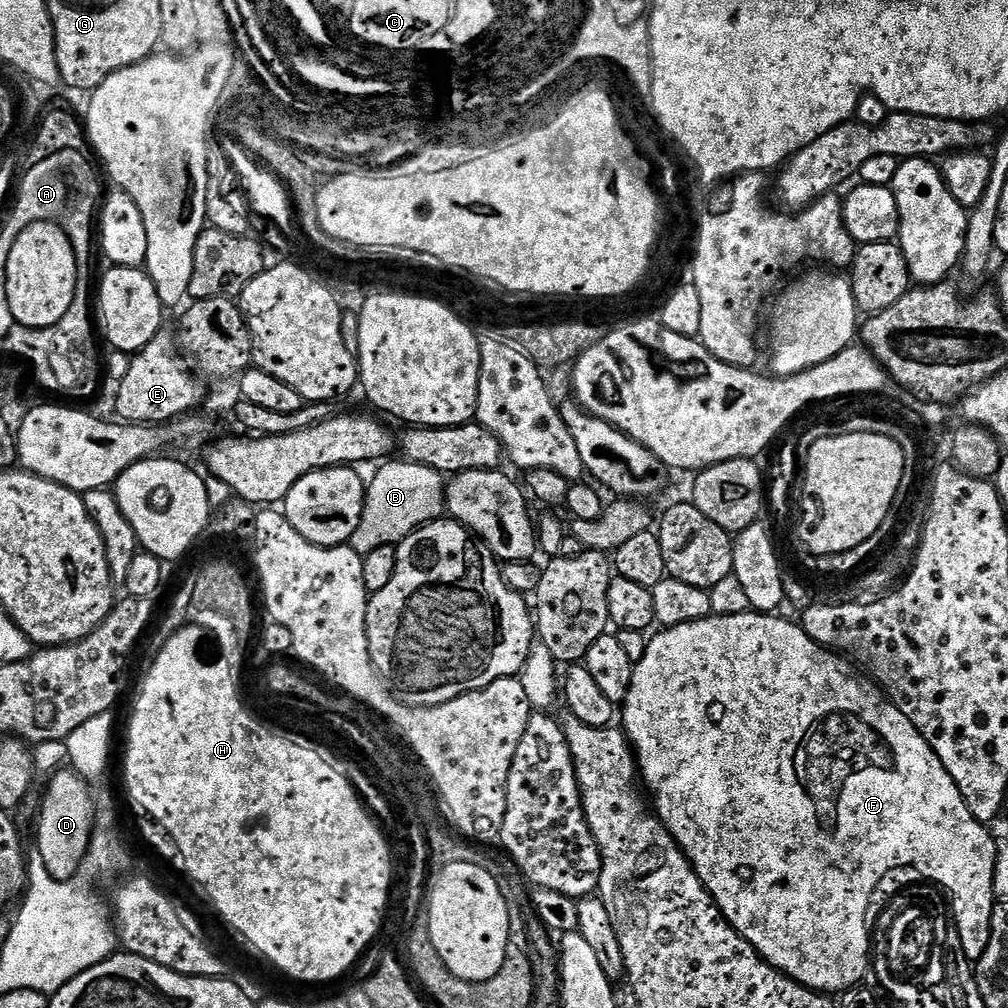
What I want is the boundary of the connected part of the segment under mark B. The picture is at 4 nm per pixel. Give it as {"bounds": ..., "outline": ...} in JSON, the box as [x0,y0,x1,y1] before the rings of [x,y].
{"bounds":[350,459,446,556],"outline":[[[393,459],[384,462],[373,474],[372,480],[367,481],[364,494],[364,509],[362,518],[358,522],[358,530],[354,530],[350,546],[361,556],[370,554],[370,550],[378,550],[378,546],[390,546],[401,544],[410,533],[418,531],[423,524],[431,524],[432,521],[441,519],[446,512],[446,477],[444,473],[434,470],[430,466],[413,464],[407,459]]]}

